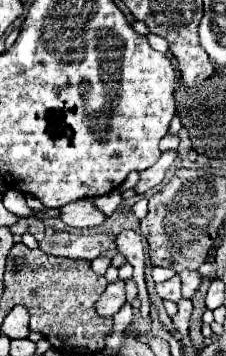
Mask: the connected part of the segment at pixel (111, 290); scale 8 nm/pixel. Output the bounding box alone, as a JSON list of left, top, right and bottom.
[96,278,124,316]

